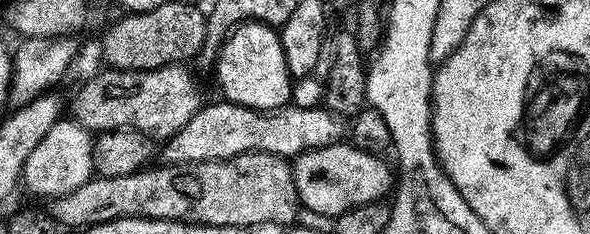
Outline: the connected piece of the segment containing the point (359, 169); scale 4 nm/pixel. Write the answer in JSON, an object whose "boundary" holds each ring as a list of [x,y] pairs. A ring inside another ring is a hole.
{"boundary":[[[344,141],[298,155],[291,164],[297,200],[302,204],[303,210],[329,217],[341,215],[351,207],[381,202],[394,183],[393,172],[392,175],[388,172],[384,161],[383,158],[367,155],[365,151],[359,151]]]}

